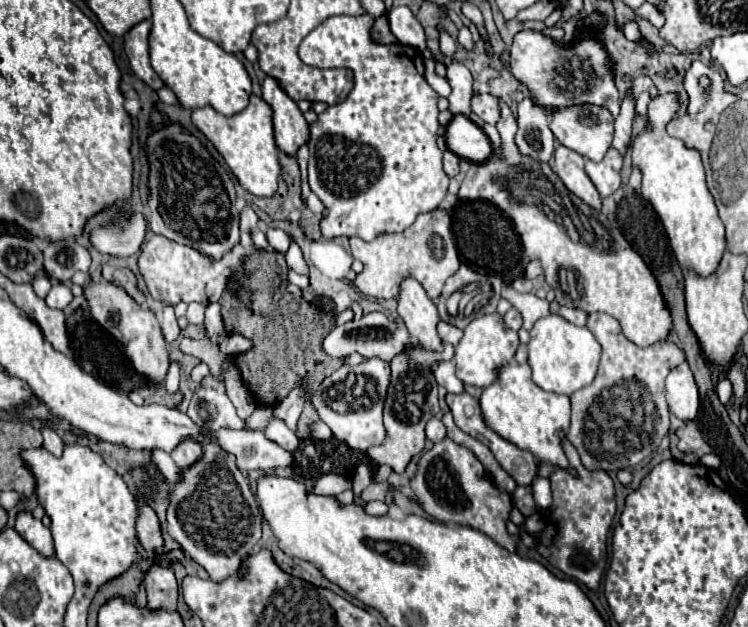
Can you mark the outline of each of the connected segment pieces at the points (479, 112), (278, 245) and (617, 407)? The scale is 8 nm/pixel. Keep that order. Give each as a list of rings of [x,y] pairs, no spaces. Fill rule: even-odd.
[[[473,95],[471,107],[477,117],[481,117],[485,123],[491,123],[491,125],[495,125],[501,117],[499,99],[493,95]]]
[[[267,227],[265,235],[267,235],[267,241],[269,241],[269,245],[271,245],[273,249],[277,249],[277,251],[281,251],[281,253],[285,253],[285,251],[289,249],[289,235],[287,235],[283,229]]]
[[[591,313],[587,329],[601,343],[601,363],[591,385],[575,391],[571,395],[571,427],[567,439],[577,449],[581,463],[589,471],[619,471],[627,465],[637,465],[649,457],[669,431],[669,407],[665,401],[665,377],[671,369],[685,361],[685,353],[671,341],[659,341],[649,347],[633,345],[623,333],[615,317],[607,313]]]

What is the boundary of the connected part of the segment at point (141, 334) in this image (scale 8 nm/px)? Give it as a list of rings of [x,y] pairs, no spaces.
[[[103,277],[91,279],[91,283],[85,289],[85,297],[89,301],[89,309],[93,319],[101,323],[107,331],[113,333],[113,337],[123,345],[127,357],[131,359],[137,373],[141,373],[145,379],[153,383],[161,383],[167,367],[169,367],[169,353],[165,347],[165,339],[161,333],[161,325],[151,309],[145,309],[133,301],[133,297],[119,285],[105,281]]]

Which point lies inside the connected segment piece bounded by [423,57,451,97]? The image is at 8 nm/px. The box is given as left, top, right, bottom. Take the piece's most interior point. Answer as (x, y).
(440, 85)

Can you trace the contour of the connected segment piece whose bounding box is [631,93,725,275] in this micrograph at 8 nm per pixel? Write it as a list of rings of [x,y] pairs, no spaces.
[[[663,93],[651,99],[647,113],[649,127],[633,139],[631,159],[633,167],[643,175],[641,195],[647,195],[647,201],[659,215],[679,265],[709,275],[717,269],[717,261],[721,261],[721,253],[725,251],[725,225],[717,215],[715,199],[707,187],[701,153],[687,147],[681,139],[671,139],[665,131],[667,121],[679,111],[679,107],[677,93]]]

